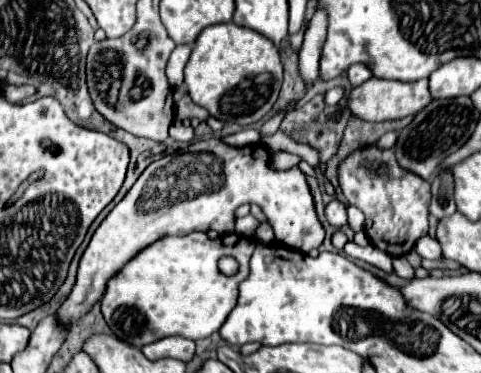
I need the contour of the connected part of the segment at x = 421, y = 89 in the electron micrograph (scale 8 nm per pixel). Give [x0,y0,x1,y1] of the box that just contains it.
[347,77,431,121]

